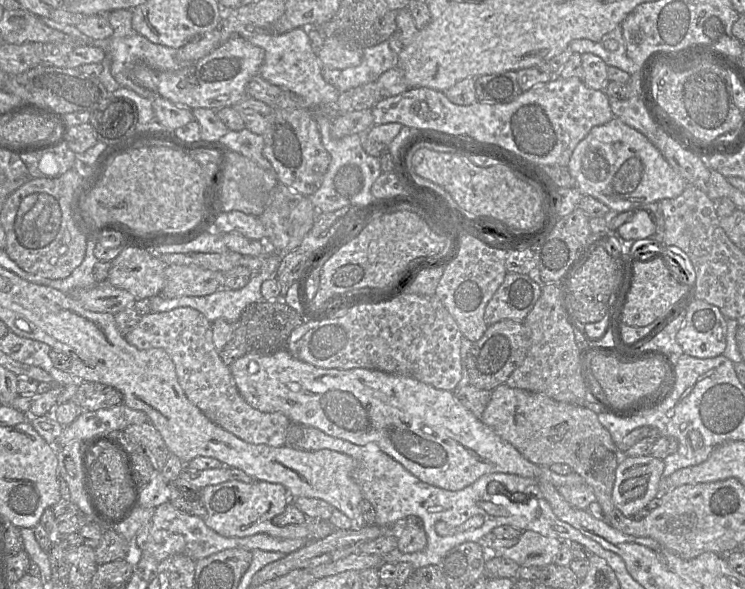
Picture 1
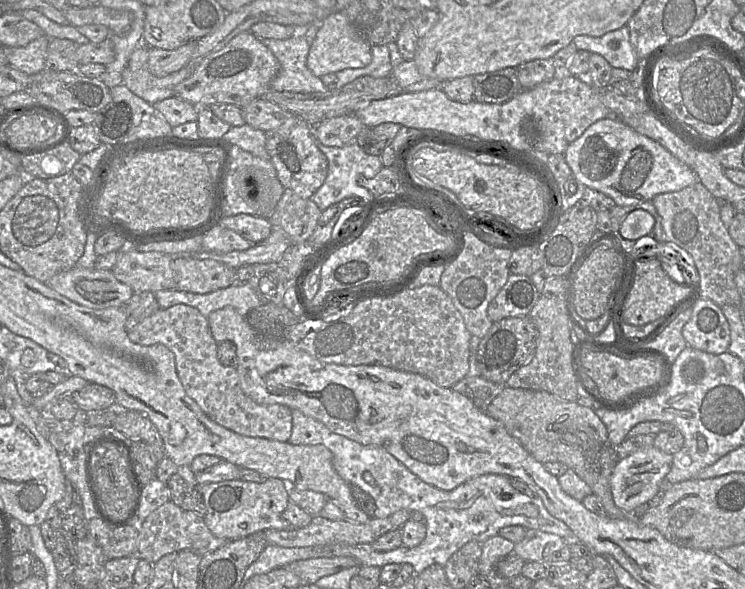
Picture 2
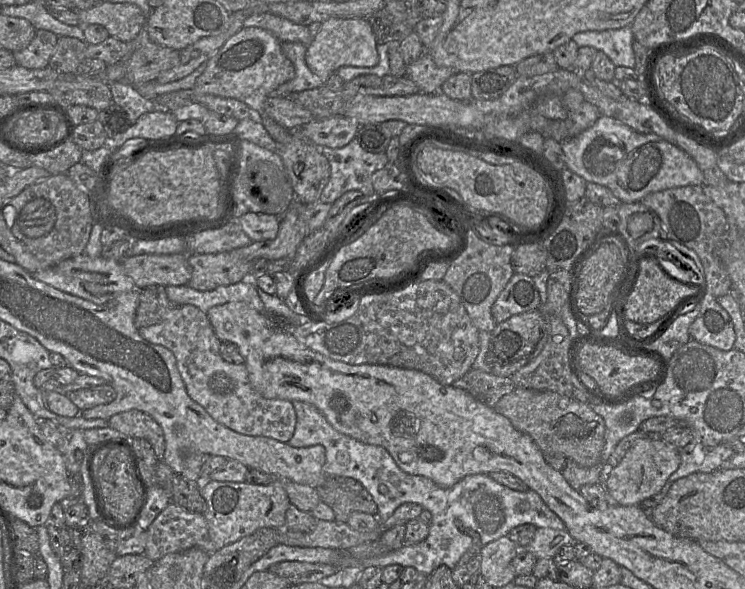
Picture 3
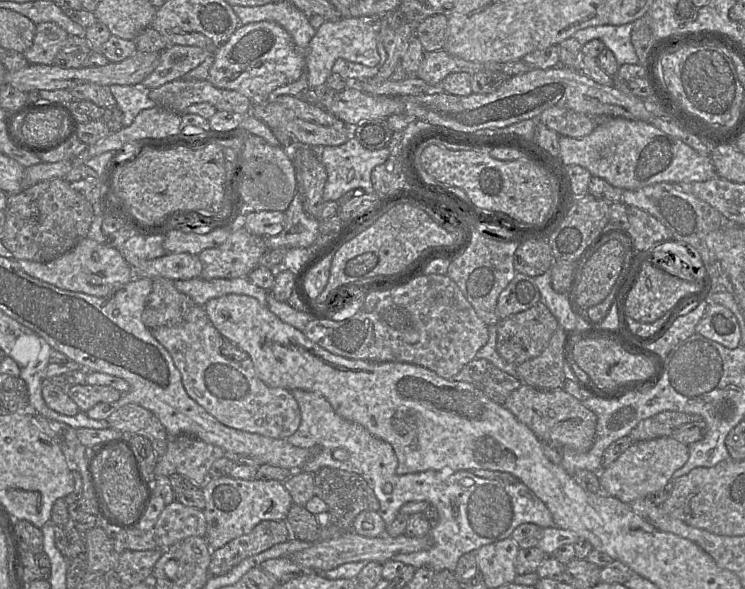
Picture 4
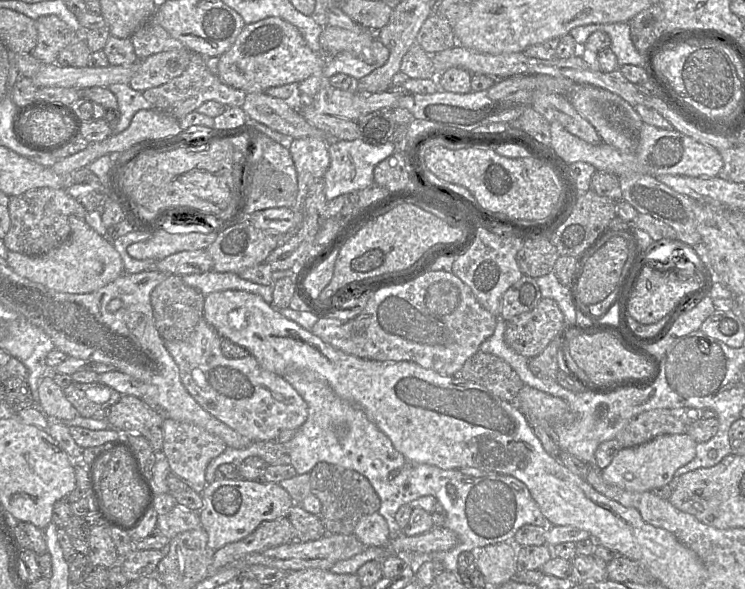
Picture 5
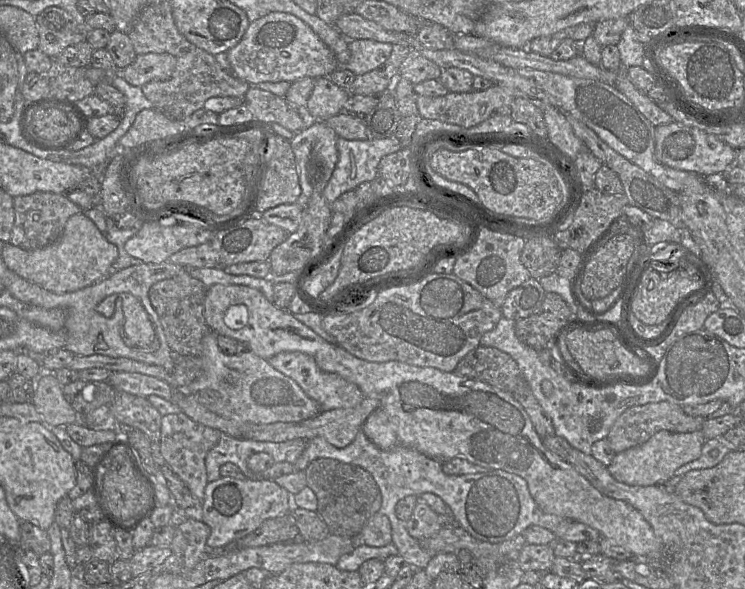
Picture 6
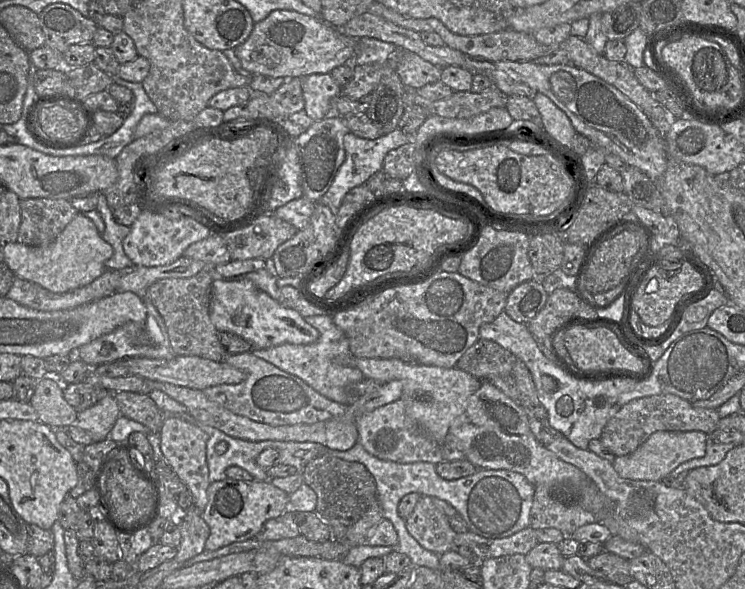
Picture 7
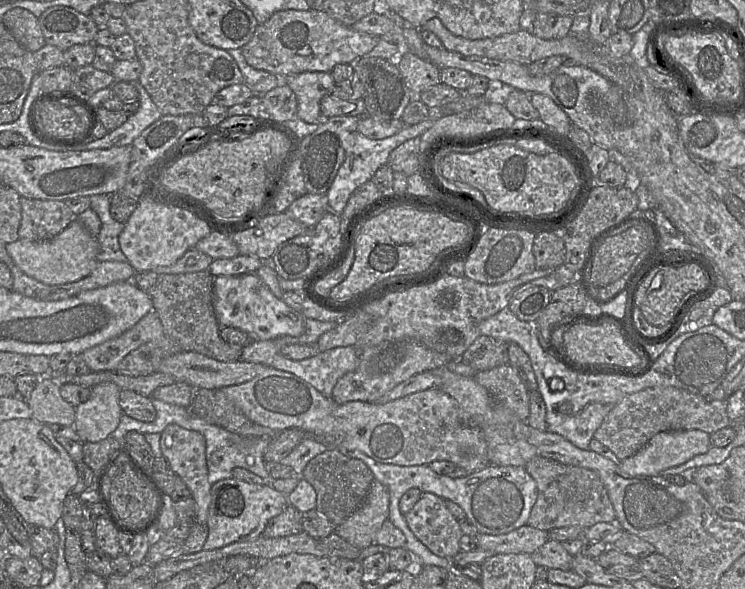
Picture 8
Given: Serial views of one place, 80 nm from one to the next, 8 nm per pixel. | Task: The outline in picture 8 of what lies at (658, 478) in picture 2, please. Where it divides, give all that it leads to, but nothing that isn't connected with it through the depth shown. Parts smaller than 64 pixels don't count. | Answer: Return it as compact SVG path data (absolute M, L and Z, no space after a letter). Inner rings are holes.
M701 430L664 431L654 435L634 455L621 460L618 466L625 478L658 476L665 469L681 465L697 455L706 453L709 448L709 434Z

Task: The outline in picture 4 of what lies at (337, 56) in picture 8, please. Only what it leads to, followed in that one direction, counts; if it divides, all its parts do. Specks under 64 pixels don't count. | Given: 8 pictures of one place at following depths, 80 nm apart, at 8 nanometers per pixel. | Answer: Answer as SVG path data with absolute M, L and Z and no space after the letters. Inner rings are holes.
M273 21L240 25L214 53L207 80L217 88L237 91L252 104L264 103L278 87L297 81L305 70L304 51Z

